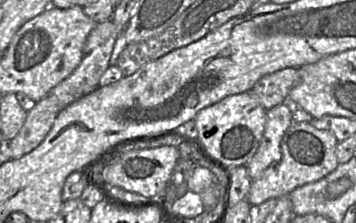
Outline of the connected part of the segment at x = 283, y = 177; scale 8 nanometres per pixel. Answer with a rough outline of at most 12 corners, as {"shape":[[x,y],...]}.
{"shape":[[293,123],[281,160],[252,180],[260,205],[324,178],[339,164],[330,131]]}

